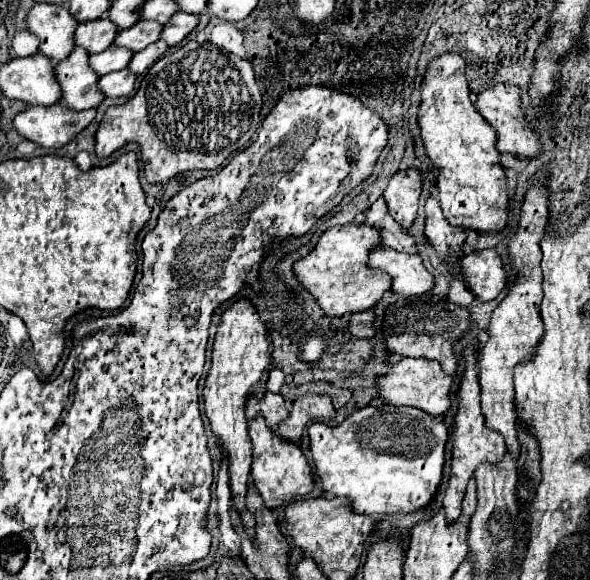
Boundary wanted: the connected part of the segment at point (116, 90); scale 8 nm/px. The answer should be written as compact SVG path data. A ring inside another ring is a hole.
M129 69L113 71L99 79L99 89L103 89L105 97L123 97L133 91L135 79L137 79L137 75Z

